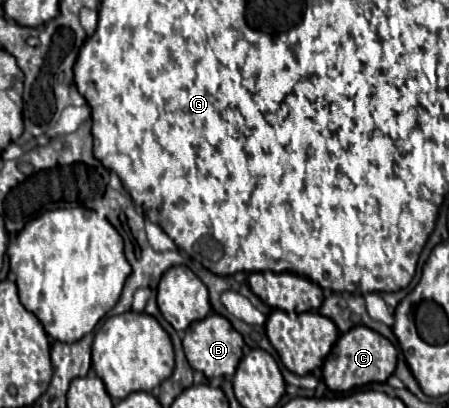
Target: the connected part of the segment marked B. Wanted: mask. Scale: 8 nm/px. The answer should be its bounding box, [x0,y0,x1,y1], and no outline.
[183,314,243,378]

